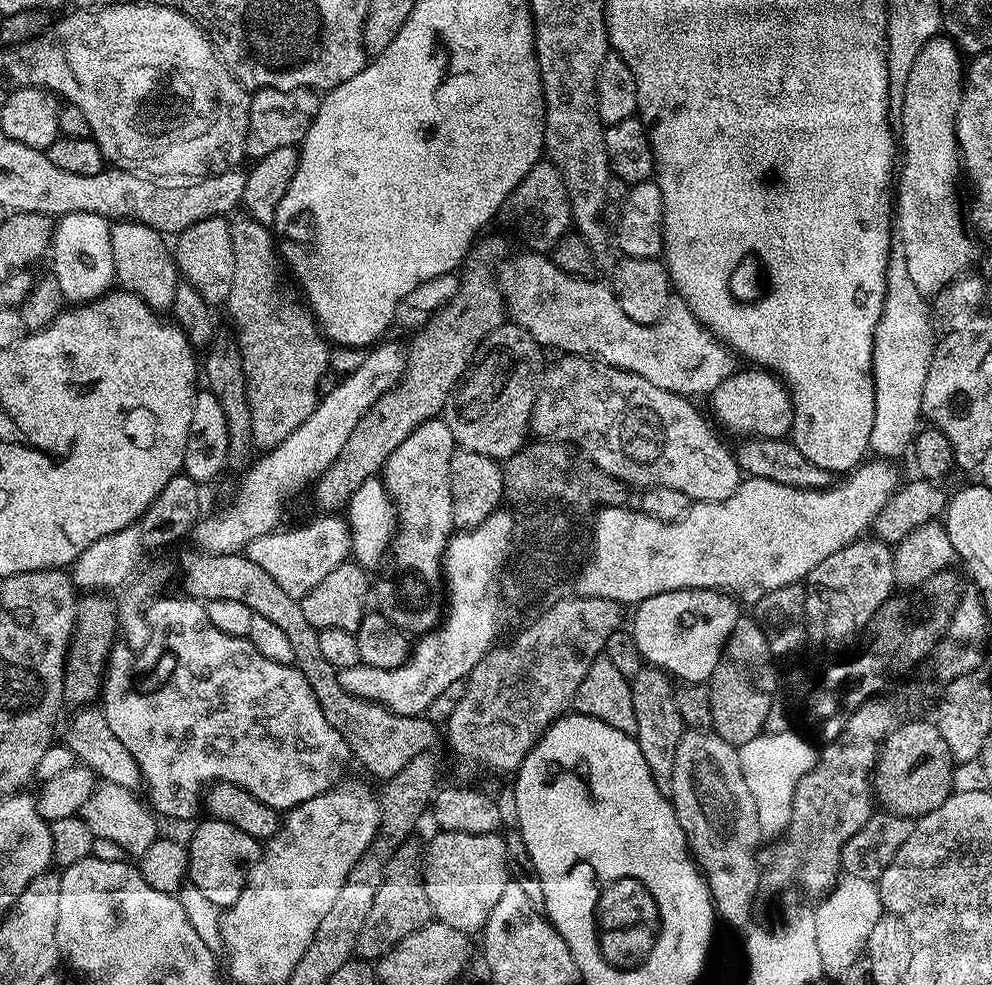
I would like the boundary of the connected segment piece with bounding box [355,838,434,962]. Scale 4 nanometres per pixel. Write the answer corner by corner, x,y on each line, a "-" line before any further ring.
409,838
398,845
384,868
378,894
374,894
374,906
370,906
370,914
366,914
366,922
356,939
355,955
365,962
379,961
406,934
414,934
414,930
433,923
430,898
426,898
422,879
422,848
414,841

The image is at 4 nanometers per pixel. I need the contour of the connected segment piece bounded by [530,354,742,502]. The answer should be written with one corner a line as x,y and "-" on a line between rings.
567,354
559,358
561,360
549,372
547,369
543,373
536,390
530,425
533,437
575,446
592,459
589,461
595,467
636,490
682,490
692,502
718,502
730,498
730,494
738,490
742,473
736,465
733,449
727,448
712,433
713,425
704,421
703,414
692,405
695,403
689,397
662,390
662,386
654,386
654,382
646,382
646,378
636,373
623,372
596,358

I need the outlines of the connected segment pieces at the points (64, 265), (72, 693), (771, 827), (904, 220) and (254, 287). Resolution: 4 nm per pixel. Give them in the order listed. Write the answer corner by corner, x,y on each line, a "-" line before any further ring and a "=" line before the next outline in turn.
71,212
55,221
52,233
51,275
56,277
65,301
79,306
96,300
113,287
116,280
114,250
110,246
112,224
106,217
85,212
=
89,592
81,595
76,602
74,628
62,674
64,704
73,704
71,707
76,710
95,705
104,686
104,669
108,667
108,655
114,647
112,639
118,636
118,604
108,596
111,595
=
797,729
784,732
763,732
739,745
738,762
749,793
753,796
754,808
758,812
761,833
768,838
783,835
792,821
793,796
798,782
815,766
818,759
816,746
806,740
=
938,34
930,42
926,42
918,58
914,58
910,82
906,82
904,91
904,105
898,110
902,167
898,172
898,189
894,194
894,220
898,227
898,246
904,251
910,282
918,286
925,298
932,298
939,292
941,295
948,285
965,275
971,269
968,267
976,260
976,244
968,237
969,229
966,227
965,217
964,220
960,217
960,204
956,201
956,179
959,176
961,179
962,176
960,147
956,141
956,115
966,75
966,64
960,59
960,49
947,35
=
251,218
243,219
231,221
234,286
230,286
226,309
228,308
228,320
232,323
231,335
240,352
246,380
246,398
252,419
250,440
260,450
267,450
282,443
290,433
298,430
298,426
302,426
302,422
306,422
306,418
310,418
316,408
322,392
320,379
323,378
324,371
329,371
330,368
330,344
322,335
311,311
302,303
301,293
290,283
269,225
260,224

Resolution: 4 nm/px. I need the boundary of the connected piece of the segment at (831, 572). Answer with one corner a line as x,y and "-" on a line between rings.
861,538
852,544
847,544
842,550
838,550
834,554
830,554
830,558
825,558
824,561
818,562
818,566
814,566
814,570
810,570
810,574
806,578
806,583
804,584
804,597
806,598
806,618
808,619
808,639
806,641
807,647
813,648
820,656
836,656
832,658
840,658
843,652
851,653
852,647
856,644
856,639
863,637
865,635
867,626
869,622
874,618
874,614
887,602
887,600
893,595
894,589
892,587
897,587
898,581
896,578
896,557
894,555
893,549
889,545
885,544
883,541
877,538

